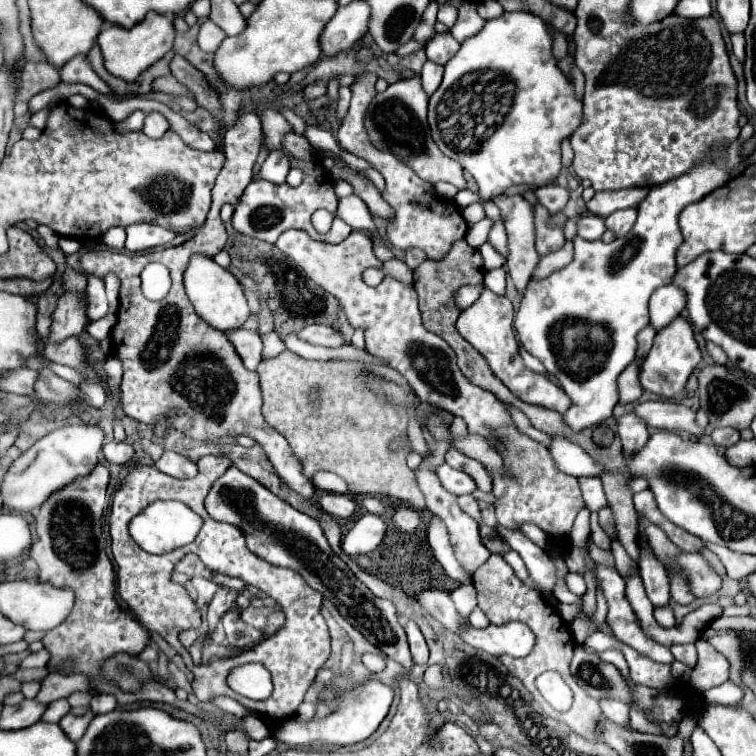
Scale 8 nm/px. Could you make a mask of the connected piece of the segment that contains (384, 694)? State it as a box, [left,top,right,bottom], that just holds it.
[275,682,393,746]

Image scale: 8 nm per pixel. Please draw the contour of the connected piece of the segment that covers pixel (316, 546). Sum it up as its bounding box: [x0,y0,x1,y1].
[205,466,413,670]

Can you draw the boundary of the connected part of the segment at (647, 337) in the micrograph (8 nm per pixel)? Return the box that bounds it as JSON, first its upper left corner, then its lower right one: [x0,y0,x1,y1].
[637,324,655,358]

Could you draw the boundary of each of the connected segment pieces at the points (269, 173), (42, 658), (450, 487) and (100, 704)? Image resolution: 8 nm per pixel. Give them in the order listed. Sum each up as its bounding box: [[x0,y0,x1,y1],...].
[[259,150,291,184],[19,648,49,670],[435,464,477,496],[91,694,117,714]]

